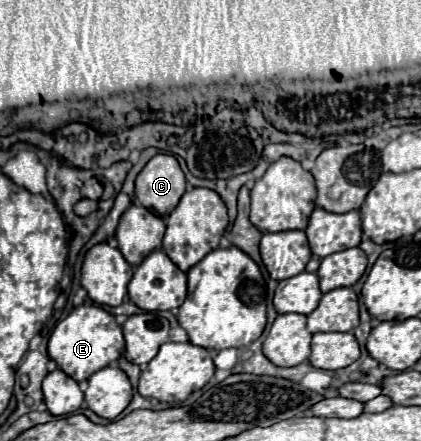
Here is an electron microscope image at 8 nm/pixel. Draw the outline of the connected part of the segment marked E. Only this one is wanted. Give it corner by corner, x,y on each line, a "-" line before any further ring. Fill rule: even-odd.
98,304
76,306
64,320
56,324
48,340
48,356
76,382
88,380
94,372
98,372
98,368
104,368
106,364
118,360
122,352
124,352
122,328
114,320
114,316

